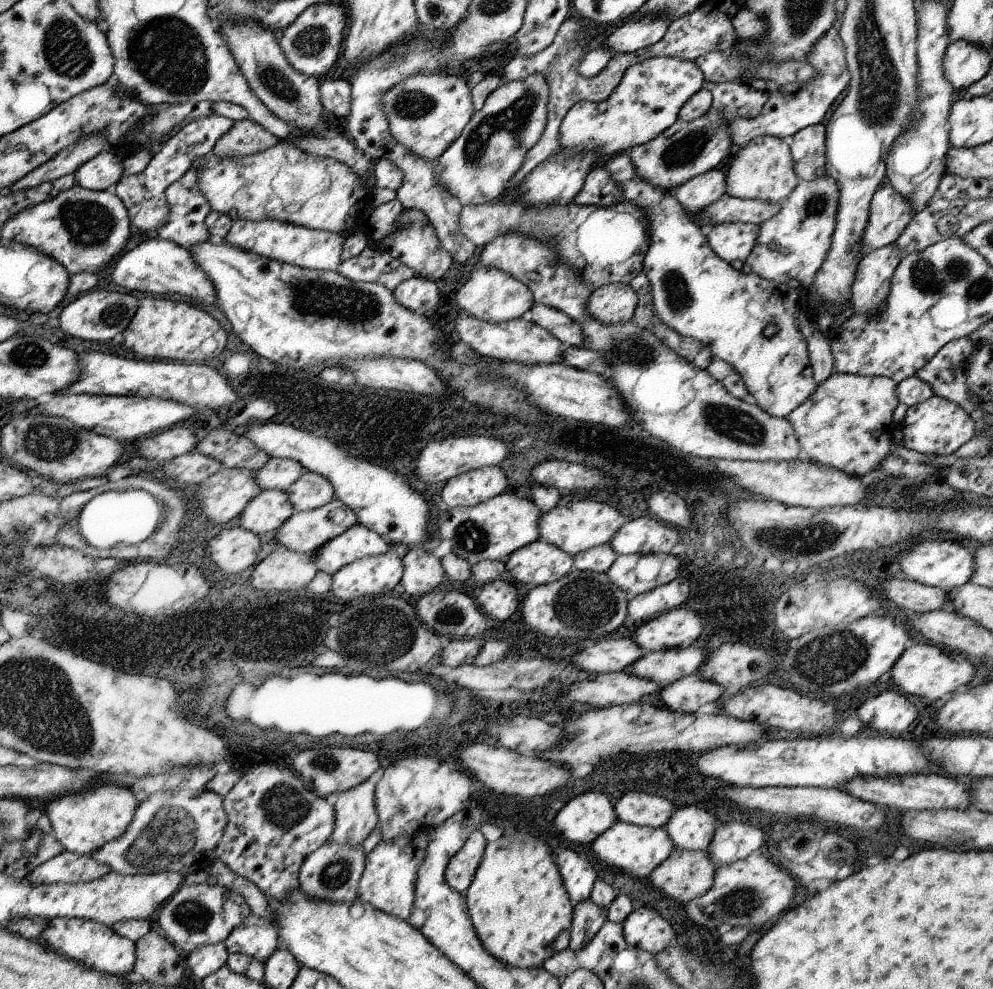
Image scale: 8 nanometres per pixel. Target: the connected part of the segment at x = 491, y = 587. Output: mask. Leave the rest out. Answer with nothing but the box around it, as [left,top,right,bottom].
[477,578,521,622]

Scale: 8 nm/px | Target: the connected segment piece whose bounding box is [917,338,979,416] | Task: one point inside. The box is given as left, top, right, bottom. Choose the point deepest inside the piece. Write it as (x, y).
(946, 373)

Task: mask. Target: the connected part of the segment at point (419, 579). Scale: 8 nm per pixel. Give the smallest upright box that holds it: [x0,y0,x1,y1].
[399,548,445,596]

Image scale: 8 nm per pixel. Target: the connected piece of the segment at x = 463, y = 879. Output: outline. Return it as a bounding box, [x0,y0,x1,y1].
[445,830,487,894]

